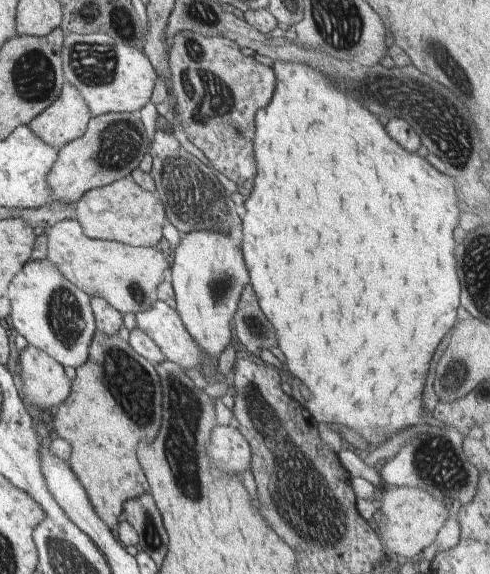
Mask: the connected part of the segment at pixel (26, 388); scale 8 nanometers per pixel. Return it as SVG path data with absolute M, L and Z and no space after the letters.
M29 344L24 350L19 352L17 363L20 365L17 388L22 397L24 405L37 407L39 411L47 411L55 405L61 405L71 393L72 381L69 380L63 365L55 361L43 349Z

